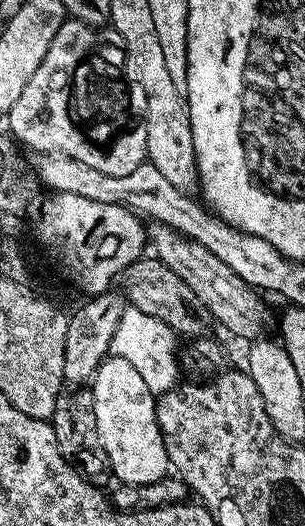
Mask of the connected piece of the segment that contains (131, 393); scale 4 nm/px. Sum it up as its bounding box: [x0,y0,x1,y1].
[91,357,171,484]

